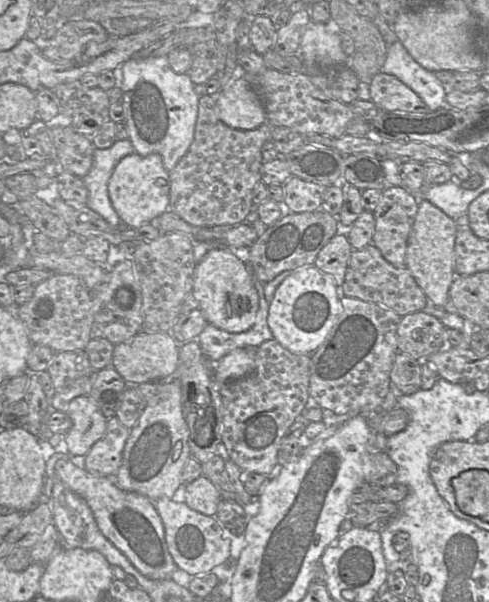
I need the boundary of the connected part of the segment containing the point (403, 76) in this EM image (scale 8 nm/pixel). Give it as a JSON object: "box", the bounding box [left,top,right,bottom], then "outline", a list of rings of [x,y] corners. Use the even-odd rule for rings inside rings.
{"box":[381,40,452,111],"outline":[[[399,40],[388,46],[381,72],[393,75],[425,103],[429,111],[452,108],[446,102],[447,87],[417,63]]]}

